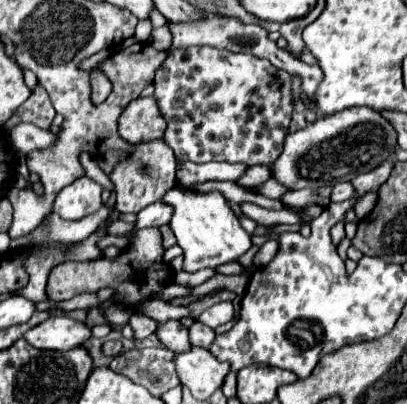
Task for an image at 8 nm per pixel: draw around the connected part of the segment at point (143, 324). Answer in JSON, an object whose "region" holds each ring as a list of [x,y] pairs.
{"region":[[[134,313],[132,319],[130,319],[130,325],[132,325],[132,331],[134,331],[134,339],[144,339],[144,337],[150,337],[152,333],[156,333],[156,327],[158,323],[150,317],[146,317],[144,313]]]}

